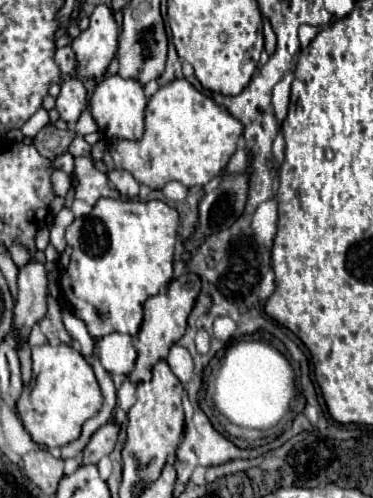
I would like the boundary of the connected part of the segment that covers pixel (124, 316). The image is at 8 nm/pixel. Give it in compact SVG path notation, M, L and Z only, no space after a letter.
M100 198L92 212L84 218L76 218L66 230L66 256L62 256L62 278L60 290L64 302L70 306L74 316L84 320L90 336L102 338L110 332L122 332L136 336L142 324L142 306L144 302L158 294L174 276L174 242L178 230L178 212L162 200L150 202L130 202L130 200L112 200Z

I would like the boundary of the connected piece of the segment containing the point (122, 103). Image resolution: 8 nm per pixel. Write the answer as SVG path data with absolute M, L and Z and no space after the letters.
M110 76L98 82L98 88L94 90L90 100L92 118L96 120L98 130L104 132L108 140L114 140L114 138L140 140L144 134L144 108L146 108L144 88L136 80L124 80L120 76Z

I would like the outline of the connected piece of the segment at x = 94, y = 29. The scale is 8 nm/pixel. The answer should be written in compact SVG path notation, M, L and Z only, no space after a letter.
M98 4L90 16L90 26L72 40L82 78L100 78L116 54L118 22L106 4Z

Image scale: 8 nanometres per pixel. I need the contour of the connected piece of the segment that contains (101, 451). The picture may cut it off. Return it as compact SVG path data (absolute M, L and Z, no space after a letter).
M114 422L102 426L98 432L94 432L94 436L90 438L88 446L82 452L82 464L98 464L102 456L108 456L116 444L116 436L118 436L118 426Z

